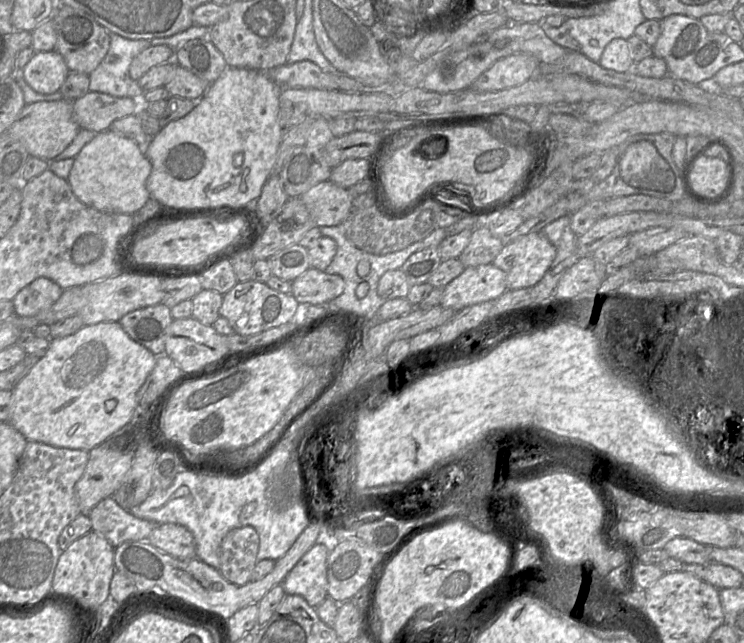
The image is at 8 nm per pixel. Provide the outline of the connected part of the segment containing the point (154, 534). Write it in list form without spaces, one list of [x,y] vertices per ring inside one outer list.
[[[165,523],[156,525],[147,540],[157,549],[179,560],[196,558],[195,539],[184,526]]]

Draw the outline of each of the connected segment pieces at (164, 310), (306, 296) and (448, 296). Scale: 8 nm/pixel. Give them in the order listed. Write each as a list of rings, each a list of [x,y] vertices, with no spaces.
[[[160,303],[129,312],[119,324],[131,339],[158,357],[165,354],[166,330],[172,321],[171,308]]]
[[[310,267],[291,282],[292,295],[298,303],[321,305],[340,296],[345,288],[343,278],[337,274]]]
[[[494,264],[466,267],[444,288],[441,306],[454,311],[495,300],[506,289],[506,274]]]

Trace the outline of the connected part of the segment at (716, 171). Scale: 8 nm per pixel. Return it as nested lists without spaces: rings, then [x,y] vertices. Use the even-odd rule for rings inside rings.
[[[700,157],[693,165],[689,180],[693,190],[706,198],[720,196],[726,187],[726,166],[720,158]]]

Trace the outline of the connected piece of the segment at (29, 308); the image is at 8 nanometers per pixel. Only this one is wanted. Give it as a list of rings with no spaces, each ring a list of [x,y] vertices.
[[[39,277],[22,288],[12,300],[15,315],[32,317],[48,310],[61,297],[63,289],[46,277]]]

